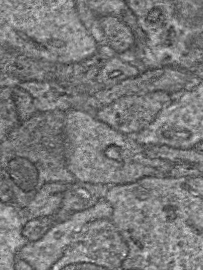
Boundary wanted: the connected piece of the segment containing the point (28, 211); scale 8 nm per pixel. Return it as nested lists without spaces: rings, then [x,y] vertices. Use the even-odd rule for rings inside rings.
[[[61,182],[45,184],[31,202],[21,210],[24,221],[52,216],[60,209],[64,192],[70,185]]]

